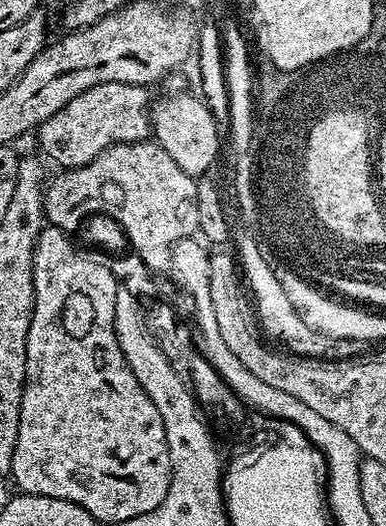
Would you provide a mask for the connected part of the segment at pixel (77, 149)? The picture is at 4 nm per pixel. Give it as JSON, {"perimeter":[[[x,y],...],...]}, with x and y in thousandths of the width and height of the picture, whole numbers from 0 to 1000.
{"perimeter":[[[267,158],[244,162],[244,169],[223,169],[212,177],[202,177],[202,184],[192,184],[192,192],[161,200],[161,207],[150,207],[150,215],[140,215],[130,222],[119,222],[119,230],[109,230],[109,238],[98,245],[106,283],[148,310],[148,319],[184,321],[244,306],[244,298],[254,298],[293,272],[360,272],[381,266],[389,257],[383,177],[389,177],[383,165],[360,165],[334,158]]]}

